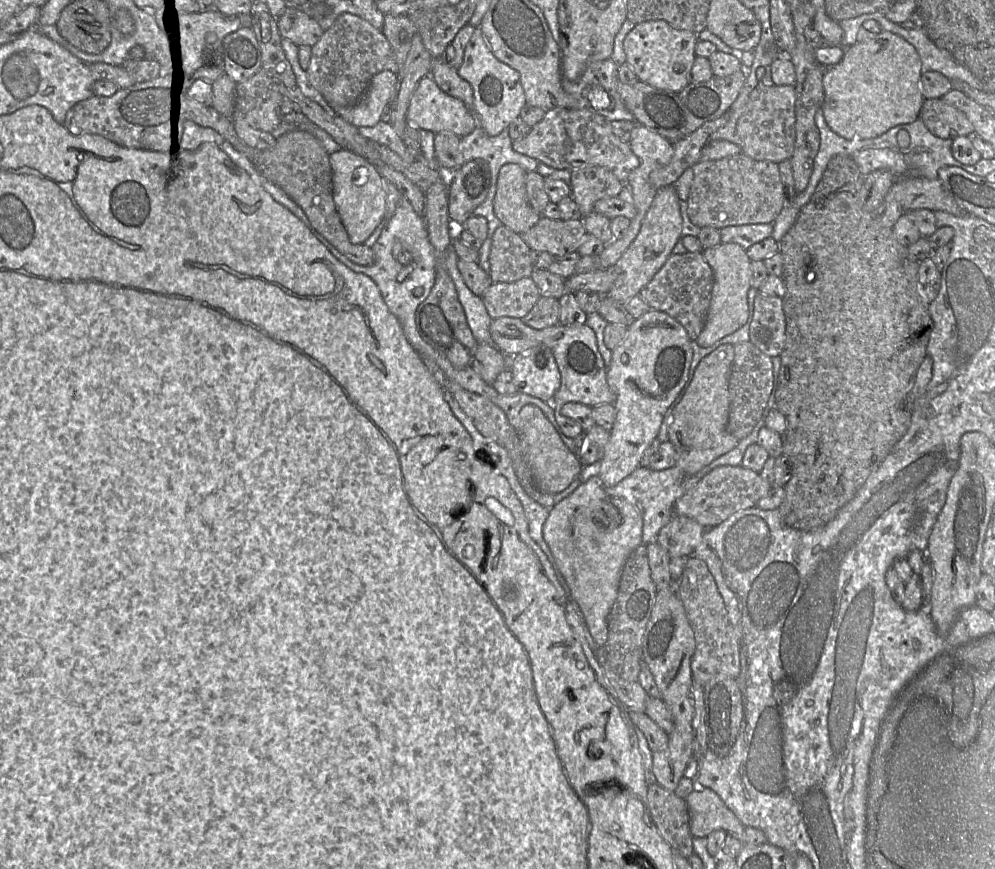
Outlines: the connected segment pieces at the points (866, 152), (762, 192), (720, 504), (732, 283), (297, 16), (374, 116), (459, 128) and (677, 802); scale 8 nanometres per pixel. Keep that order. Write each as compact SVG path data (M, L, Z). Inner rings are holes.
M818 110L815 115L815 123L820 131L820 148L815 158L813 173L807 188L803 192L795 194L788 201L789 204L795 204L797 208L801 208L808 202L820 182L829 161L836 155L850 157L856 163L863 176L876 170L882 170L888 171L898 178L922 177L928 180L938 180L938 171L941 168L953 166L965 169L962 167L962 163L955 160L952 155L952 140L944 140L932 135L920 119L910 124L895 126L877 138L852 140L847 140L834 133L826 123L821 110ZM901 130L907 131L910 135L910 145L905 150L901 150L897 142L897 136L899 136Z
M744 153L719 160L700 161L692 167L694 178L687 199L687 214L692 224L714 227L773 223L787 200L778 164L758 161Z
M719 466L702 477L675 502L673 513L674 516L685 516L705 528L711 528L740 510L754 507L771 488L771 484L753 470L743 466Z
M736 243L720 244L703 250L702 254L713 270L714 284L706 323L695 342L707 348L739 330L750 320L748 292L752 285L752 270L746 250Z
M288 6L277 18L278 29L283 39L298 47L313 47L324 34L318 22L306 15L300 8Z
M389 70L376 74L366 92L355 105L334 107L334 111L357 128L376 126L382 120L386 107L390 106L397 78L397 74Z
M431 75L423 77L418 83L410 100L407 122L418 130L430 130L435 134L449 131L459 137L470 134L477 127L477 120L472 111L466 107L463 101L441 90Z
M656 782L648 785L647 806L652 822L672 848L677 848L690 835L688 806L674 791Z

